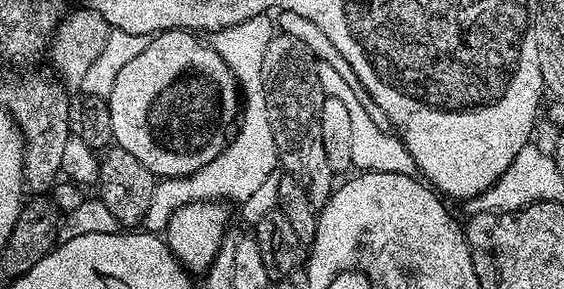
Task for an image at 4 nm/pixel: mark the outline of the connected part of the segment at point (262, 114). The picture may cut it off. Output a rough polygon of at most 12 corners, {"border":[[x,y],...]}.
{"border":[[274,25],[211,34],[240,86],[227,149],[157,180],[142,222],[163,234],[191,201],[248,201],[277,172],[262,83]]}

